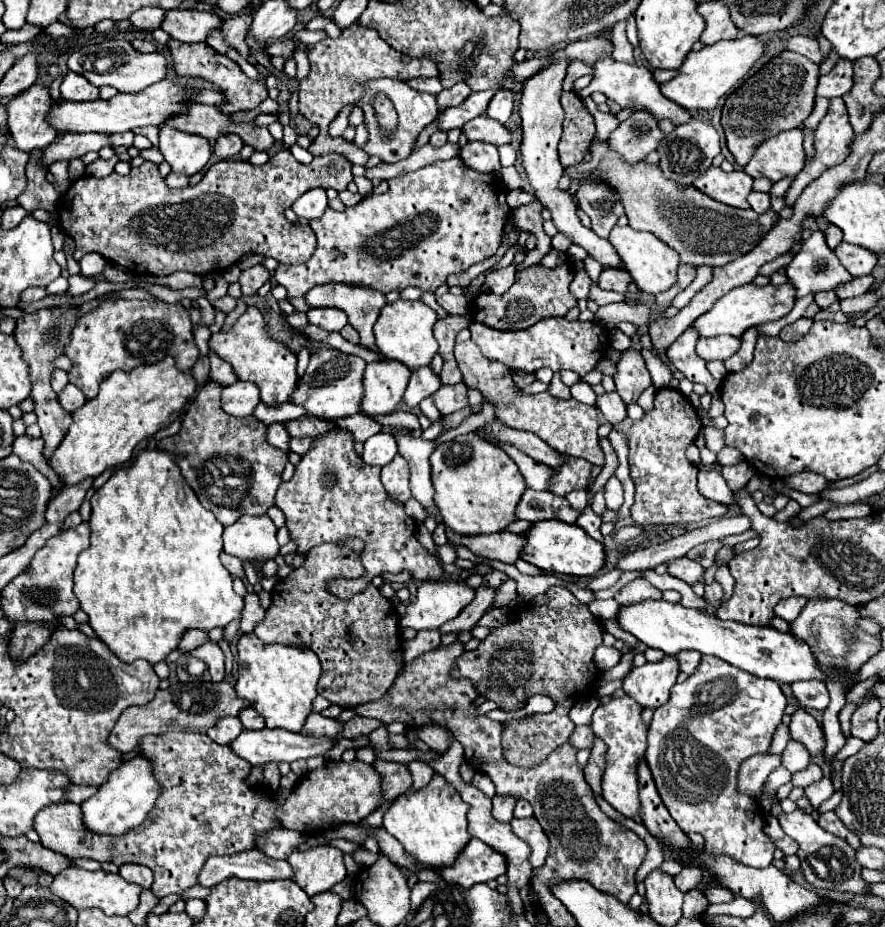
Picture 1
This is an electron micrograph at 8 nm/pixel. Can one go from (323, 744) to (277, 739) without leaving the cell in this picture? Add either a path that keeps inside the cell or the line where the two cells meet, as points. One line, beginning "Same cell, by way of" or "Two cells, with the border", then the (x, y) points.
Same cell, by way of (300, 741)

